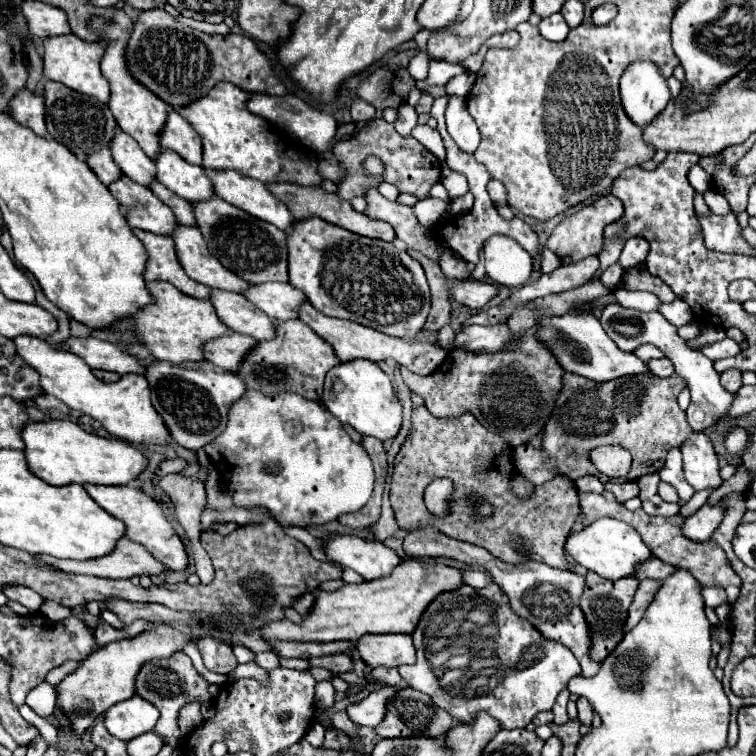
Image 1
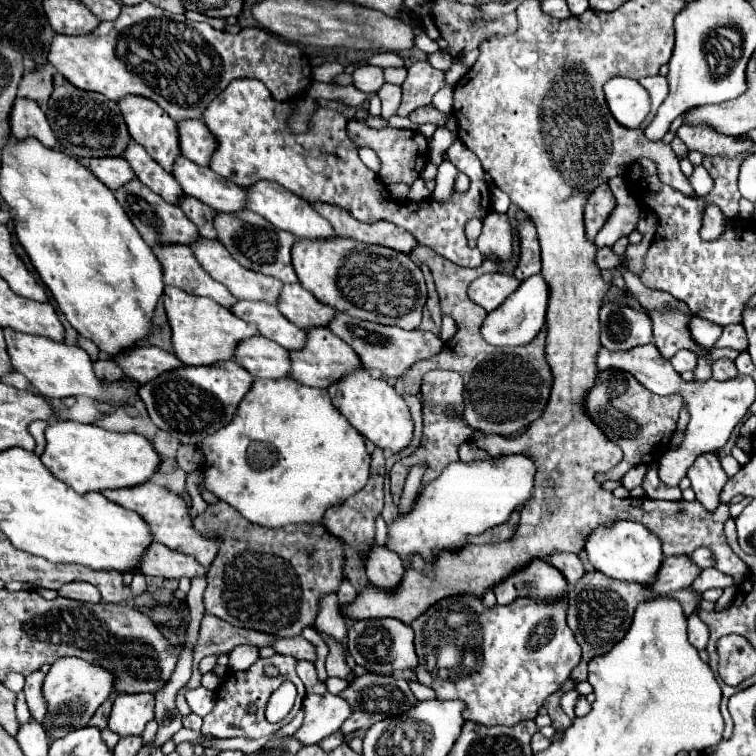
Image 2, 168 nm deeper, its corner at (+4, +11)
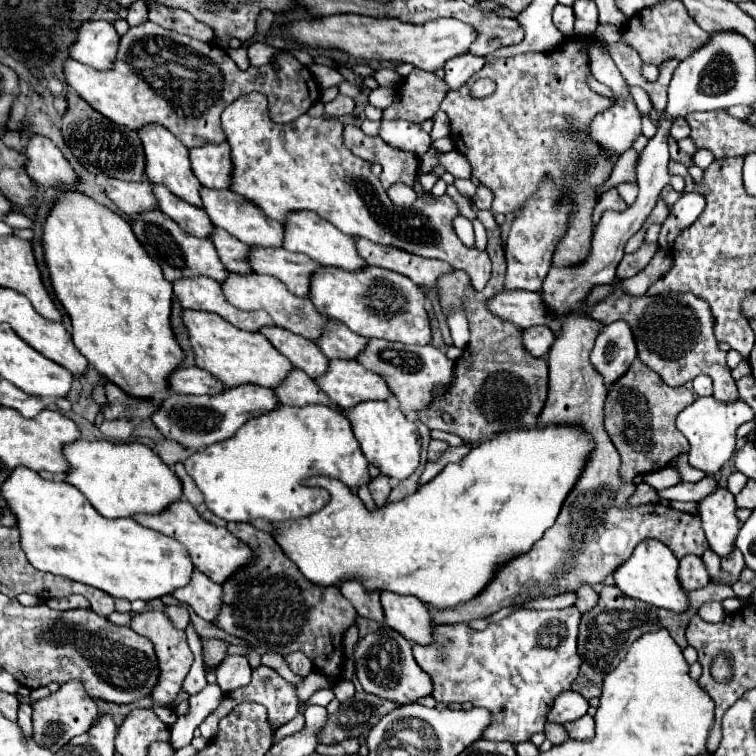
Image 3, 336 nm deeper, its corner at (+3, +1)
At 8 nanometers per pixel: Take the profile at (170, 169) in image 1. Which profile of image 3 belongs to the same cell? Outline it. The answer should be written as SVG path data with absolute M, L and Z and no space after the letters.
M201 189L201 199L203 199L203 209L207 215L213 219L213 225L229 231L233 237L247 245L257 245L257 247L283 247L283 225L269 219L255 203L249 199L229 191L229 189Z

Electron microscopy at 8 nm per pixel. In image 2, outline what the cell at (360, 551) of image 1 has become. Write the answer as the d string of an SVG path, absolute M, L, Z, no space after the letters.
M374 545L366 557L364 563L366 575L372 585L378 585L382 589L392 589L400 583L400 577L404 573L402 559L398 553L392 553L386 545Z

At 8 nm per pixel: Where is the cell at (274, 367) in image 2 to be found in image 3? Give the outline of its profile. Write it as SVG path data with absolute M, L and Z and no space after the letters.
M295 369L289 373L289 377L281 383L281 387L275 389L275 395L279 403L291 405L291 407L305 407L309 403L321 403L327 407L333 407L337 413L343 413L345 409L335 405L321 389L319 385L307 377L301 369Z

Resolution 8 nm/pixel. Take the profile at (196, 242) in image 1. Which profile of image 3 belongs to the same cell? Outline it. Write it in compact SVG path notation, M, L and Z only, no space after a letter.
M231 273L229 279L221 287L223 287L227 301L233 303L237 309L267 311L277 327L297 333L305 339L315 341L317 335L321 335L321 327L325 327L325 315L321 315L317 311L317 307L313 307L309 297L293 295L279 279L273 279L269 275L235 275L235 273Z

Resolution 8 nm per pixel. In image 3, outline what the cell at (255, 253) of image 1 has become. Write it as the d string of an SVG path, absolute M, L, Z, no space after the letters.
M253 247L249 255L249 265L255 273L265 273L283 281L291 293L297 297L309 295L311 277L321 269L319 263L301 253L291 253L287 249L267 249Z

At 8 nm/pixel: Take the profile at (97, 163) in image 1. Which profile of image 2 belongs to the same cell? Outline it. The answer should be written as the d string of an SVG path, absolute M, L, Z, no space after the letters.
M98 157L90 159L90 171L108 187L118 189L134 179L134 173L124 157Z

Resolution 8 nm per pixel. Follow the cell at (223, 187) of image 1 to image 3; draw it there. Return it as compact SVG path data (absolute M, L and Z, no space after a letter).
M297 211L297 213L289 215L289 219L285 223L285 241L283 243L285 243L283 247L287 251L303 253L325 267L339 267L345 271L359 271L359 269L367 267L365 259L361 259L357 255L355 239L337 231L337 227L333 227L329 221L321 219L319 215L313 215L311 211Z

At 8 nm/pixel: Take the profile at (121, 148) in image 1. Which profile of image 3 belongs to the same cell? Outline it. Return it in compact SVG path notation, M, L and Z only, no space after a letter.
M153 185L153 191L157 195L161 211L169 215L177 225L181 225L183 231L189 231L189 235L195 235L199 239L209 239L209 227L215 225L203 209L185 203L183 199L169 193L163 185Z

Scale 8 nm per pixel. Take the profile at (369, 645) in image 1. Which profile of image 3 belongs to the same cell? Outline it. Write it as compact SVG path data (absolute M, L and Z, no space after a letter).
M389 627L379 629L377 633L369 633L357 643L355 669L357 669L359 683L367 693L377 695L381 699L389 699L397 705L417 703L419 699L431 695L433 691L431 677L413 659L411 643Z

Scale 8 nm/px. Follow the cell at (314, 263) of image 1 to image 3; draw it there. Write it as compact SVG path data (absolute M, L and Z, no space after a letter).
M321 267L311 279L309 297L321 313L337 319L363 337L413 345L427 345L431 341L429 315L423 307L425 293L411 279L405 279L405 275L381 267L367 267L363 271Z

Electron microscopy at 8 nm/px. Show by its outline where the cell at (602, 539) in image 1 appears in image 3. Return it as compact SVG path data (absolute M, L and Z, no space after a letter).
M645 539L635 547L629 561L625 561L613 573L613 577L615 577L615 585L631 599L639 599L639 601L645 601L645 603L661 607L661 609L683 613L689 609L689 597L681 589L677 569L679 569L679 561L663 543L659 543L655 539Z

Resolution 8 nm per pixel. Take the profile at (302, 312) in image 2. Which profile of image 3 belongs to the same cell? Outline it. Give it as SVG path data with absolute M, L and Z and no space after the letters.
M329 319L327 331L323 333L323 337L317 341L319 349L325 351L325 355L329 359L357 359L357 355L361 351L365 351L365 343L369 339L349 331L345 325Z

